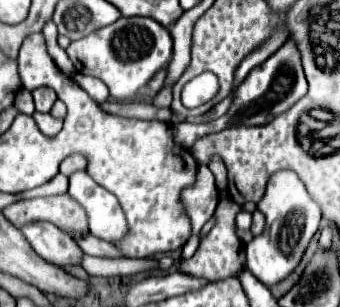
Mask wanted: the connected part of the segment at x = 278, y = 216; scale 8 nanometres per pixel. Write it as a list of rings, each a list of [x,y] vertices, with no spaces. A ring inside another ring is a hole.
[[[292,170],[276,172],[268,184],[274,184],[274,196],[258,202],[258,210],[266,216],[266,230],[246,244],[246,268],[262,284],[276,286],[298,268],[312,236],[320,228],[320,208]]]

